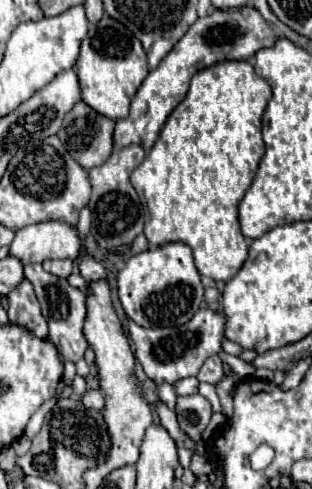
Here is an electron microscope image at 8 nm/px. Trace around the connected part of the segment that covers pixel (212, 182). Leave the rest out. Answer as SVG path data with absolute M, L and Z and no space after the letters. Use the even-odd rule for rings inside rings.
M219 61L211 67L199 69L189 85L185 99L171 111L153 149L145 161L131 173L141 202L145 202L144 235L157 247L169 241L183 241L193 249L195 267L201 275L215 281L229 281L247 259L247 241L239 229L237 205L249 189L265 143L261 139L261 117L271 101L269 83L259 77L251 61Z

